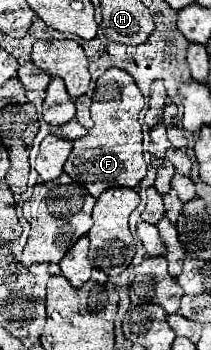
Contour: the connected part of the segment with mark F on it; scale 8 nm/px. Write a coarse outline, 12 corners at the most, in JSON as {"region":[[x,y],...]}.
{"region":[[126,71],[96,81],[94,127],[64,171],[96,199],[144,179],[144,95]]}

